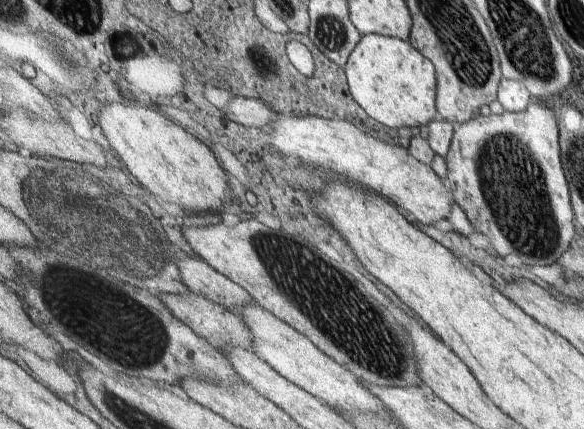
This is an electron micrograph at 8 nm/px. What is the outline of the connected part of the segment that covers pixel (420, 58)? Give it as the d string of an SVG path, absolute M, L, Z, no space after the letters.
M382 34L363 35L344 70L357 103L384 125L416 130L438 117L439 73L434 63L409 40Z

